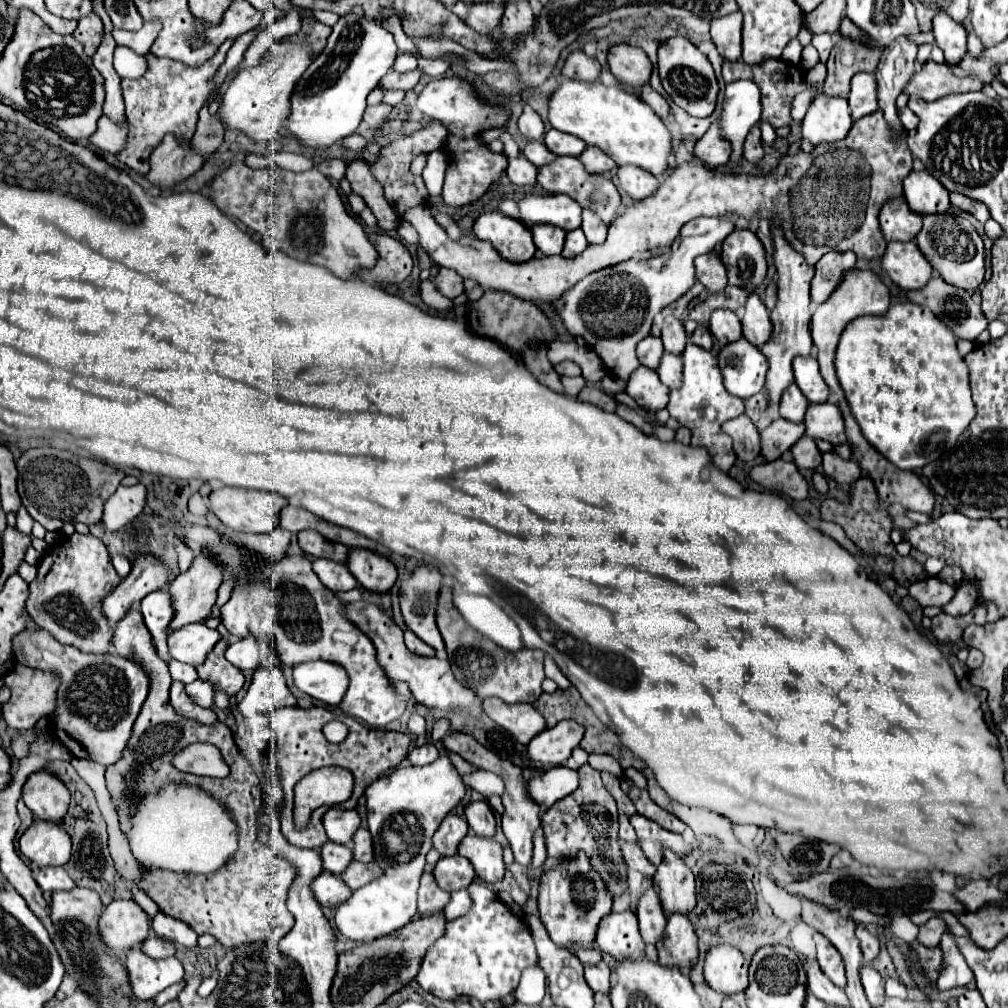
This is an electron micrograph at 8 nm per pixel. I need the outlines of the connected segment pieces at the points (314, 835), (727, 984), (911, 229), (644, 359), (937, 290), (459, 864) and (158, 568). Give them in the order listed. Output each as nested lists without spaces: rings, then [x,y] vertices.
[[[327,806],[317,808],[311,814],[309,824],[305,828],[297,828],[293,822],[291,808],[285,808],[281,814],[281,830],[287,842],[297,848],[319,848],[323,842],[327,842],[327,836],[323,834],[323,824],[321,824],[321,818],[325,812],[327,812]]]
[[[717,944],[707,950],[703,964],[707,984],[721,994],[737,994],[747,990],[747,964],[741,950],[729,944]]]
[[[893,198],[883,204],[879,212],[879,224],[885,240],[909,242],[919,232],[921,216],[915,214],[903,198]]]
[[[647,336],[639,342],[637,346],[637,358],[643,366],[655,370],[659,366],[659,360],[663,356],[663,342],[661,338],[655,338],[655,336]]]
[[[935,274],[931,278],[931,282],[927,282],[927,286],[923,286],[921,290],[911,290],[907,292],[909,302],[919,304],[919,306],[927,306],[945,326],[951,328],[951,332],[957,338],[965,338],[965,340],[977,340],[977,336],[987,328],[987,318],[979,306],[979,302],[973,298],[973,294],[969,294],[967,290],[961,290],[953,284],[947,284],[939,274]]]
[[[455,854],[449,858],[441,858],[433,870],[433,876],[441,890],[455,892],[467,888],[475,880],[475,870],[467,858]]]
[[[137,558],[131,574],[101,602],[101,612],[111,626],[115,626],[131,606],[139,604],[143,596],[167,584],[167,568],[155,558]]]

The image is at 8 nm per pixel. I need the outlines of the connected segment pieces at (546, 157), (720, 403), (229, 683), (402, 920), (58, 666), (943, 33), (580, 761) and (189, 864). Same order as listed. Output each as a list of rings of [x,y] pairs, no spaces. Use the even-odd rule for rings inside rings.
[[[531,140],[531,142],[525,146],[523,156],[525,156],[529,162],[533,162],[535,166],[543,166],[543,164],[555,160],[555,154],[549,152],[547,146],[545,146],[543,142],[539,142],[539,140]]]
[[[687,342],[685,350],[683,350],[683,384],[681,388],[677,390],[671,390],[671,402],[667,404],[667,410],[673,418],[677,418],[681,422],[681,426],[689,428],[693,438],[691,438],[691,444],[693,446],[707,446],[710,448],[711,442],[719,442],[721,438],[721,448],[723,448],[723,454],[721,456],[711,456],[713,458],[713,464],[717,468],[721,468],[723,472],[729,472],[731,466],[735,464],[735,452],[733,450],[733,441],[727,434],[721,432],[723,422],[735,418],[735,416],[741,416],[745,412],[745,404],[741,398],[729,394],[725,390],[725,384],[723,384],[723,374],[717,366],[717,358],[695,346],[693,342]]]
[[[221,640],[209,652],[207,660],[197,668],[197,674],[199,674],[199,678],[203,678],[203,680],[207,680],[211,684],[217,684],[223,692],[233,696],[233,694],[237,694],[241,690],[245,678],[243,678],[243,674],[235,666],[231,666],[225,660],[225,656],[223,656],[225,648],[227,648],[227,644]]]
[[[441,756],[427,766],[407,766],[395,770],[391,776],[379,778],[379,782],[373,782],[365,790],[365,796],[367,826],[373,836],[375,860],[379,862],[383,874],[367,886],[355,890],[335,910],[337,930],[355,942],[369,942],[379,936],[387,936],[413,920],[417,912],[417,890],[425,856],[433,848],[431,838],[439,822],[465,796],[465,784],[459,772],[451,766],[449,758]],[[399,842],[403,842],[403,846],[399,846]],[[399,848],[403,848],[401,854]]]
[[[39,630],[39,634],[17,634],[13,640],[13,650],[17,654],[21,650],[23,658],[27,658],[27,666],[51,672],[59,678],[57,706],[53,710],[57,740],[73,756],[75,750],[79,752],[81,748],[83,756],[97,764],[115,764],[131,736],[133,722],[149,696],[151,678],[143,666],[119,654],[87,654],[75,646],[59,644],[45,630]],[[75,742],[79,748],[75,748]]]
[[[939,12],[933,18],[933,34],[937,46],[945,52],[945,62],[949,66],[955,66],[967,52],[967,32],[963,24],[955,22],[949,14]]]
[[[575,748],[573,750],[573,754],[571,754],[571,758],[565,762],[565,766],[567,768],[573,768],[573,770],[579,770],[583,764],[587,764],[587,758],[589,758],[589,754],[583,750],[583,748]]]
[[[167,786],[159,798],[147,798],[147,802],[137,806],[131,822],[133,828],[127,840],[141,866],[209,874],[223,866],[237,850],[237,830],[231,814],[219,802],[211,802],[203,790],[191,790],[189,786]]]

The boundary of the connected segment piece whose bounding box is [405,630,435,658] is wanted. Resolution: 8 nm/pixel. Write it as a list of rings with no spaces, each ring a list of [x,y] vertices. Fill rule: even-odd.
[[[405,630],[405,644],[411,652],[419,654],[419,656],[435,656],[435,650],[431,646],[427,646],[423,640],[419,640],[411,630]]]

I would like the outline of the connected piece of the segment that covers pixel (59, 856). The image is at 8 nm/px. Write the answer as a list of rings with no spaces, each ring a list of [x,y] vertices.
[[[33,818],[33,824],[23,832],[19,838],[19,850],[37,866],[61,866],[67,864],[71,858],[71,838],[63,830],[61,822],[49,822],[49,820],[37,820]]]

